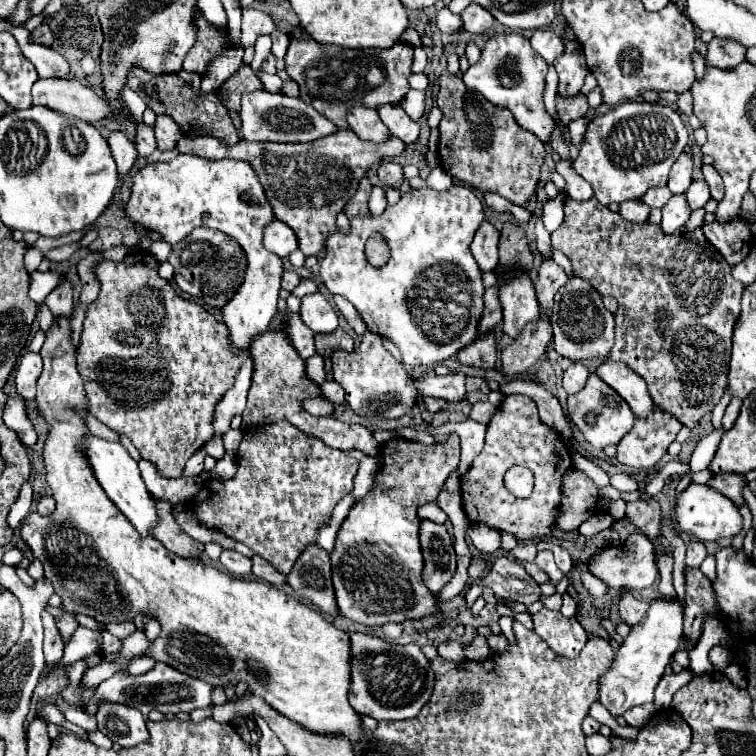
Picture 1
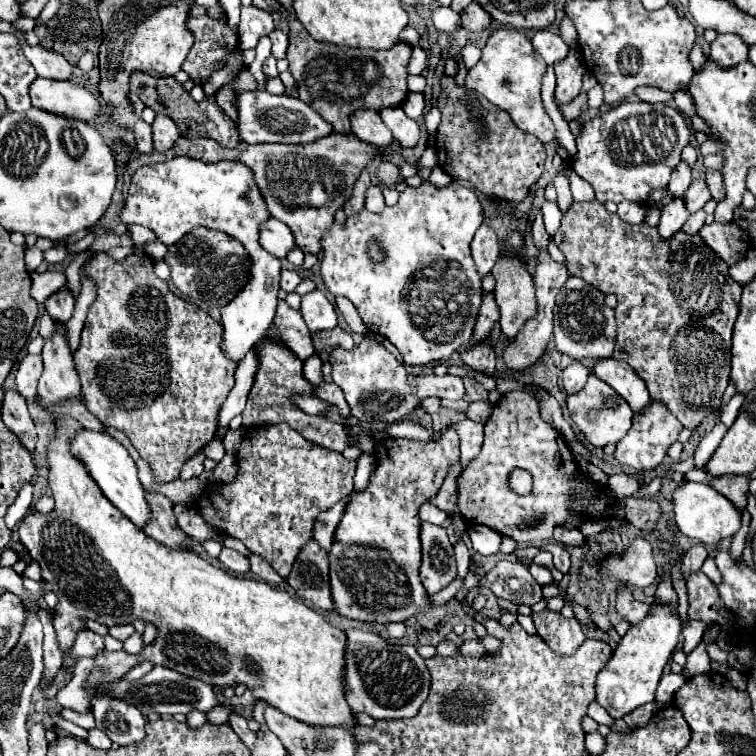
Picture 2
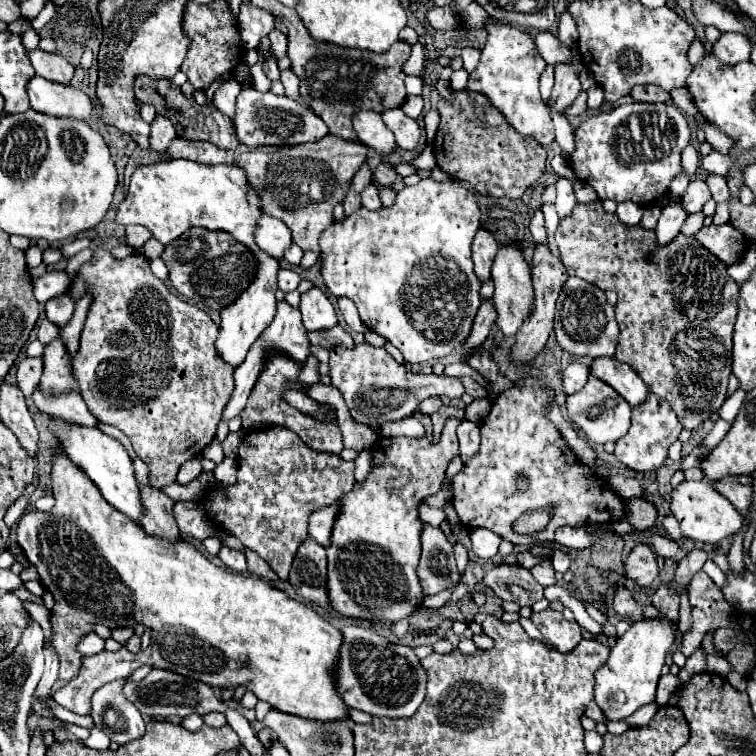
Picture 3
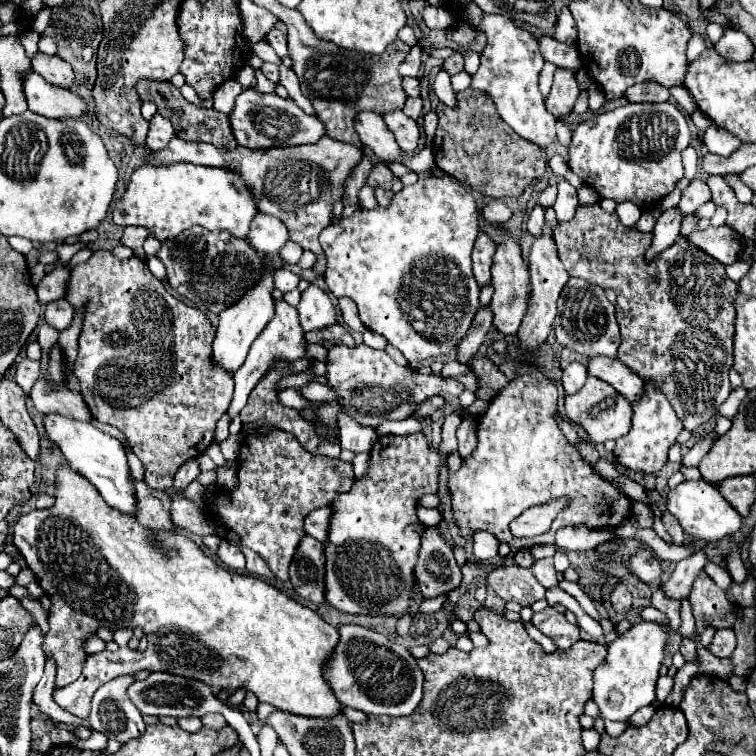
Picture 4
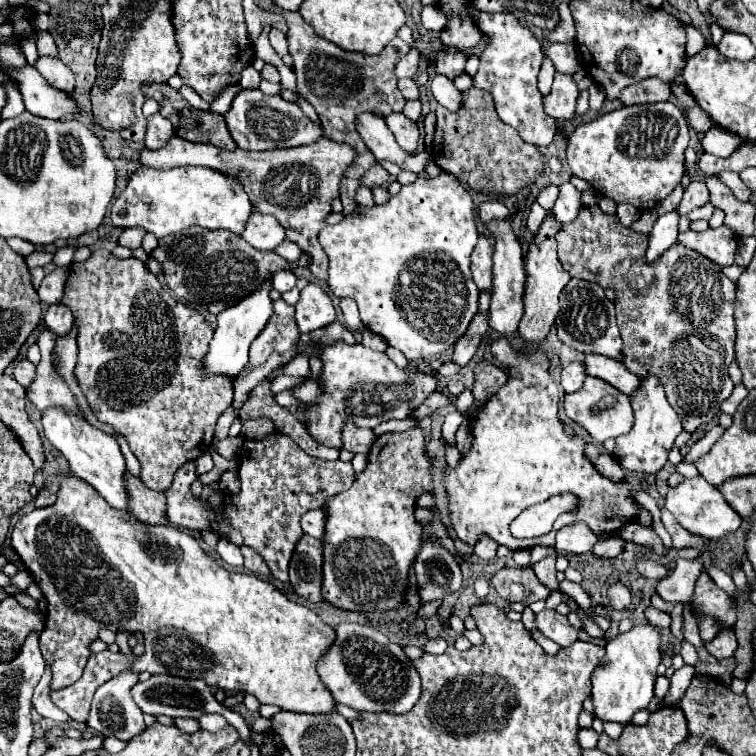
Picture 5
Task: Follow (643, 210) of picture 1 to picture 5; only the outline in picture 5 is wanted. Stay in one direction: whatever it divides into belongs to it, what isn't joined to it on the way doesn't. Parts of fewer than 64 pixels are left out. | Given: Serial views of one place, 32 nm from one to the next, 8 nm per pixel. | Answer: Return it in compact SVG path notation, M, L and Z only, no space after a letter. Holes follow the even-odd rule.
M620 204L616 214L618 214L620 224L624 224L624 226L632 226L632 222L636 222L640 218L640 210L634 208L632 204Z

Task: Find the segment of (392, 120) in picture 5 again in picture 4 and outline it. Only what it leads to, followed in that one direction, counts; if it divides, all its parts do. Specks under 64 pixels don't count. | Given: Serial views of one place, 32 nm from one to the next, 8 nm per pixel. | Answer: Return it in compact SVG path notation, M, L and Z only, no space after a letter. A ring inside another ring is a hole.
M402 110L386 112L382 118L386 126L392 130L392 134L396 136L396 142L404 152L412 152L418 146L418 138L420 138L418 124L412 118L408 118Z

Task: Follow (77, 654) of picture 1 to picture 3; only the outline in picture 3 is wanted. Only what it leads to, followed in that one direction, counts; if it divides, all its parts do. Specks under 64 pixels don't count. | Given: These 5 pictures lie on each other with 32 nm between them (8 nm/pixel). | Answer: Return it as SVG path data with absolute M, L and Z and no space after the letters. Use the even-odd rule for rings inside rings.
M90 632L90 634L84 634L78 642L78 652L84 654L84 656L92 656L92 654L98 654L104 650L104 638L100 638L98 634Z

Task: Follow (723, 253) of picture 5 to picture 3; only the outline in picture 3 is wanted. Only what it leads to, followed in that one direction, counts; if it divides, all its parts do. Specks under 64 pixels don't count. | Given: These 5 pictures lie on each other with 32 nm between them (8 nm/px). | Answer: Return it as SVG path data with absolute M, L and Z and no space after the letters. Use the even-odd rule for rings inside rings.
M732 224L704 226L700 228L696 238L704 248L708 248L716 258L720 258L728 266L736 264L738 256L744 256L748 248L748 238Z

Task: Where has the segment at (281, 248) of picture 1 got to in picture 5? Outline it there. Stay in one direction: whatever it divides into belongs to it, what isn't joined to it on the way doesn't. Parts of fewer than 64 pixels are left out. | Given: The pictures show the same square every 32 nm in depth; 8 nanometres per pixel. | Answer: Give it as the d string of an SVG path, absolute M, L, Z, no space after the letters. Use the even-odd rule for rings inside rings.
M254 212L242 238L256 250L274 252L286 240L286 230L276 222L276 218Z

